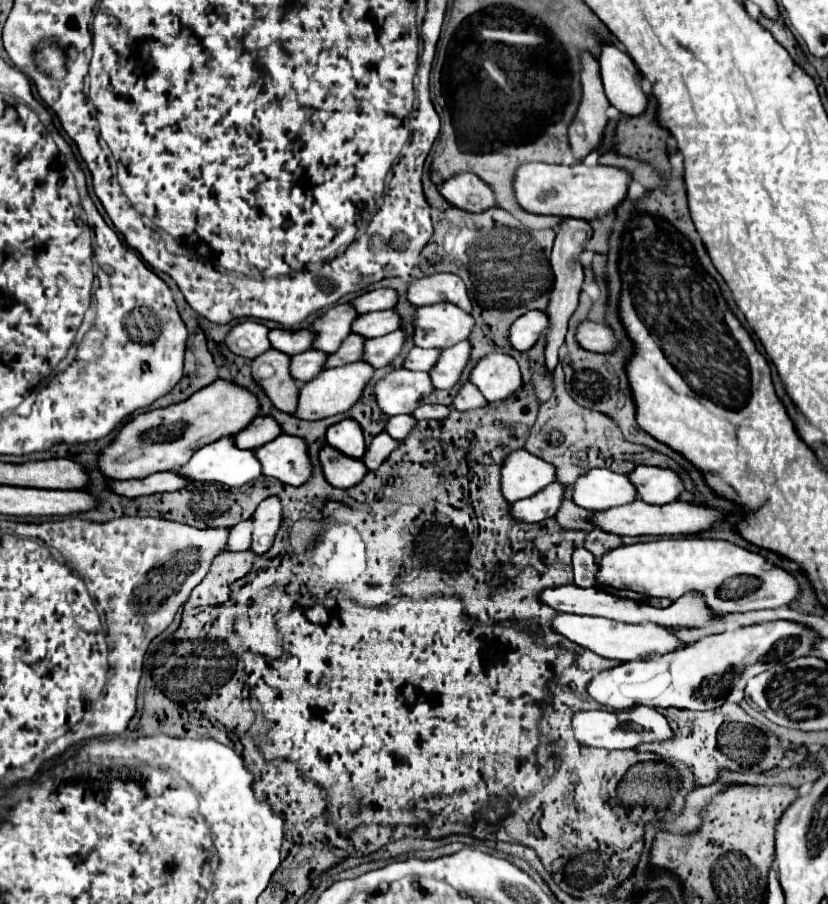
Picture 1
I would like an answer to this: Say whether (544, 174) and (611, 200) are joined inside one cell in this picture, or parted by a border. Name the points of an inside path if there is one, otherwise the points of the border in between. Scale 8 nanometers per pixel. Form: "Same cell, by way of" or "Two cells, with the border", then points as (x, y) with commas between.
Same cell, by way of (578, 190)

